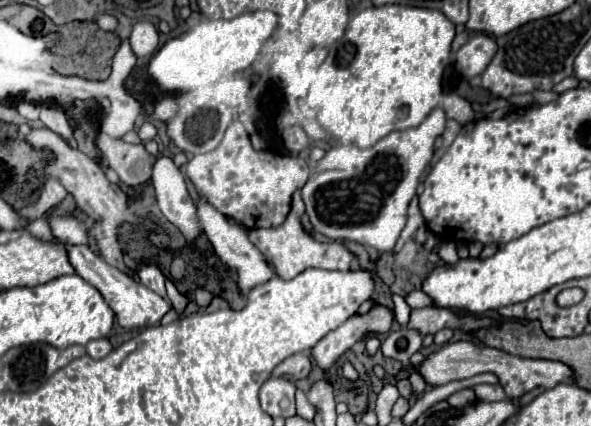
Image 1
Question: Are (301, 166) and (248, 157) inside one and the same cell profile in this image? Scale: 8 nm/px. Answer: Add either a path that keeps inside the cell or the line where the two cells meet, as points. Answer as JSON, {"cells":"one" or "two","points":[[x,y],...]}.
{"cells":"one","points":[[277,160]]}

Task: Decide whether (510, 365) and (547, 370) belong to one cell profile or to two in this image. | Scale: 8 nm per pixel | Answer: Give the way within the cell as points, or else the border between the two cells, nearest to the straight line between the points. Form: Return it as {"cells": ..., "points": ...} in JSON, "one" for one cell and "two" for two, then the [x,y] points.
{"cells":"one","points":[[528,364]]}

